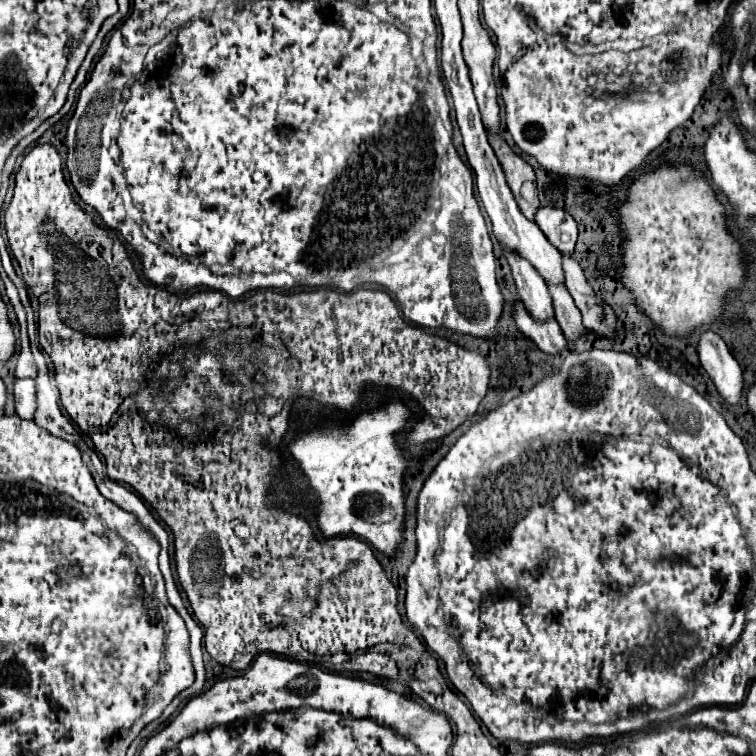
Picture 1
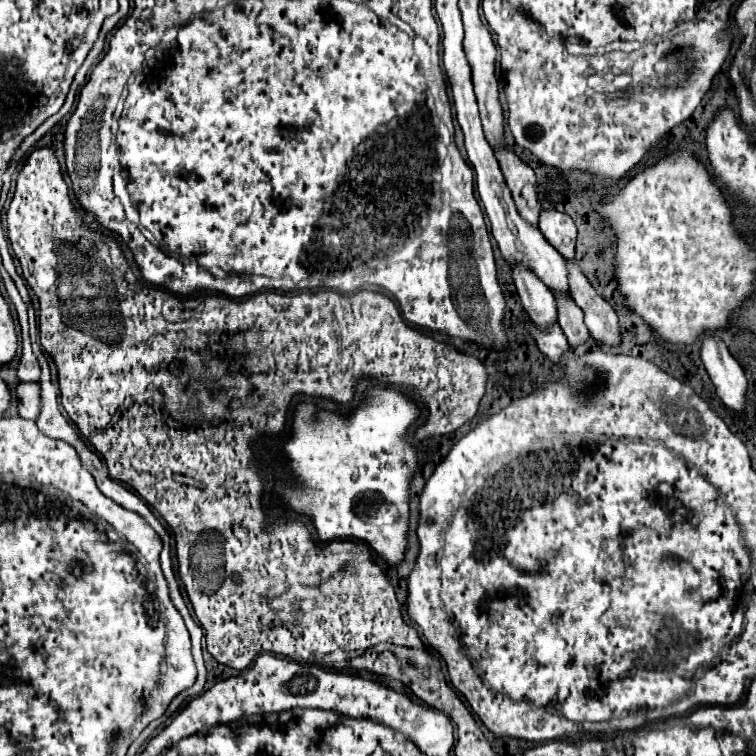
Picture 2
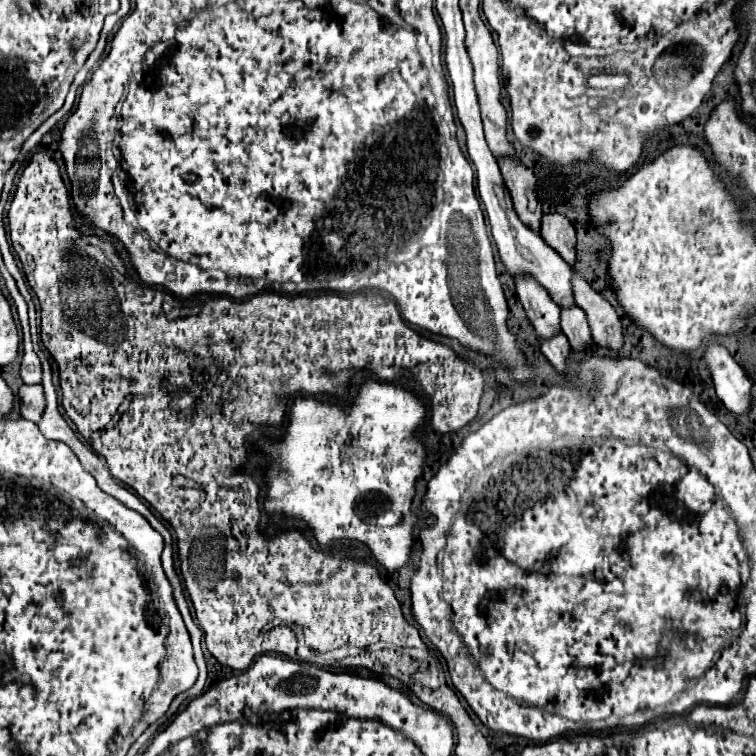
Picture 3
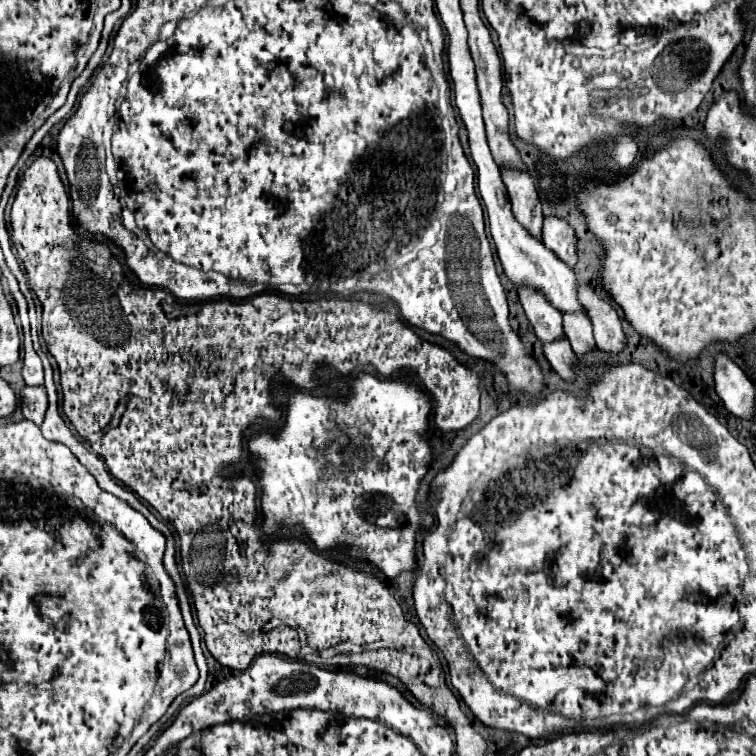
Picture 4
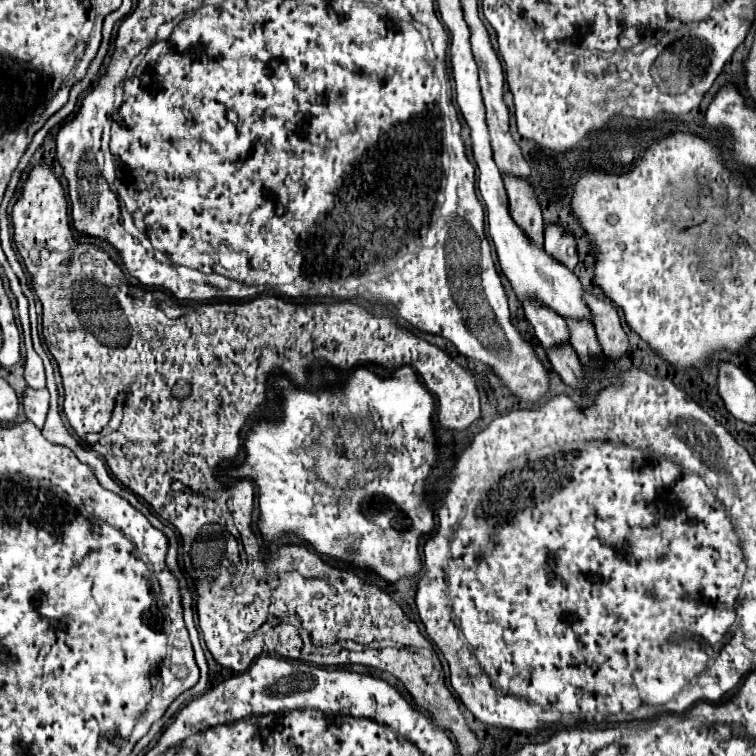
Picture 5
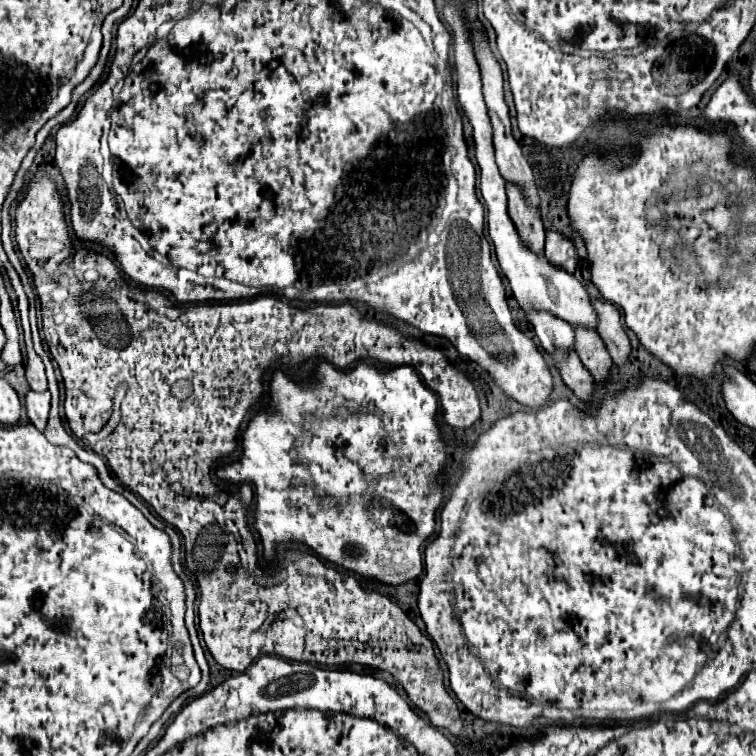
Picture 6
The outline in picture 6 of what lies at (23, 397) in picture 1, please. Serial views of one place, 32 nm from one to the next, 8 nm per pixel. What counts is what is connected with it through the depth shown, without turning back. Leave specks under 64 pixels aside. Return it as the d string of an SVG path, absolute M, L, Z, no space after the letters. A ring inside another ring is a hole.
M28 392L26 396L26 412L30 422L44 432L50 412L50 392Z

